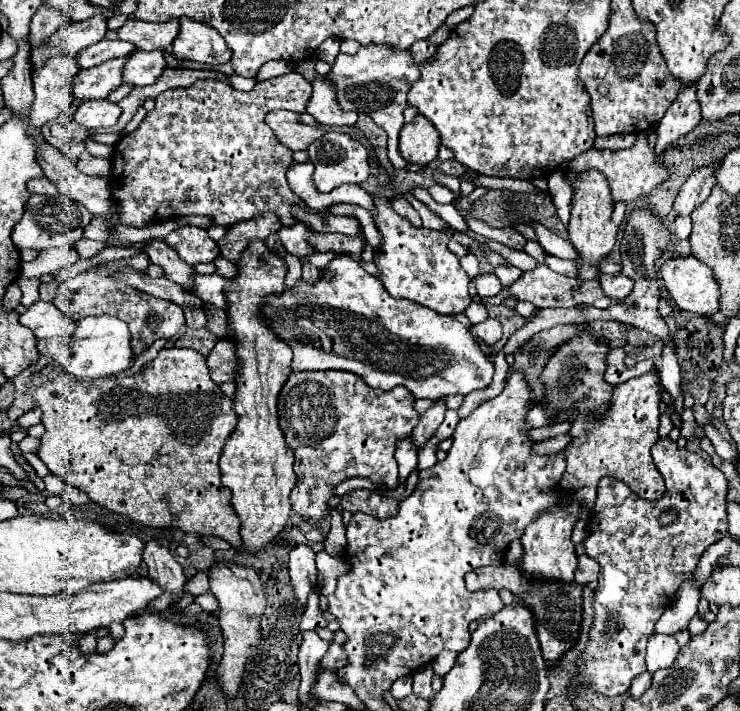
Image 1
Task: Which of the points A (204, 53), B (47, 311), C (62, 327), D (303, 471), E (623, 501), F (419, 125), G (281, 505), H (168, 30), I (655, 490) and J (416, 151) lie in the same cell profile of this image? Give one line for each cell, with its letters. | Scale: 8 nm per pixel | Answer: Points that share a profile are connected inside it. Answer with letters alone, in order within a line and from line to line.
A
B C
D
E
F J
G
H
I

